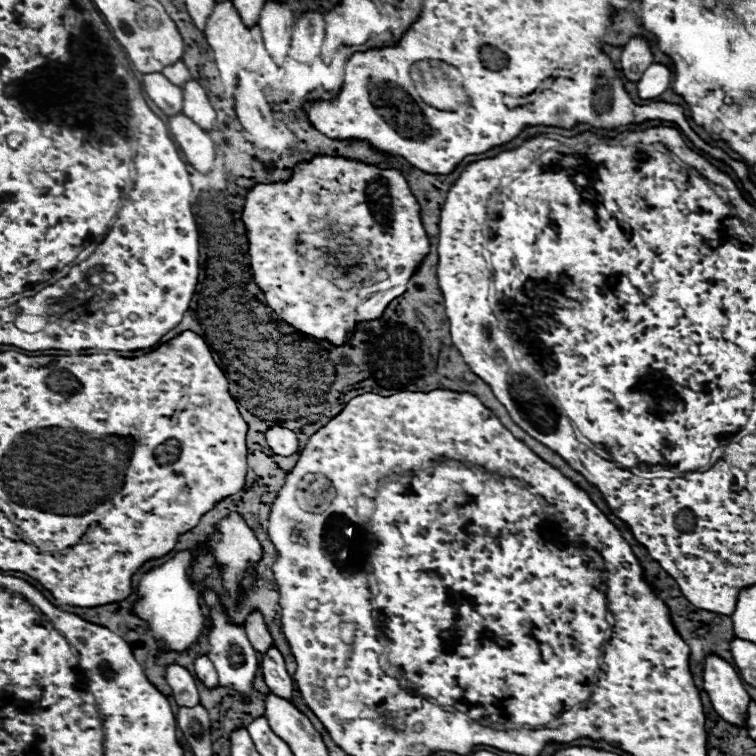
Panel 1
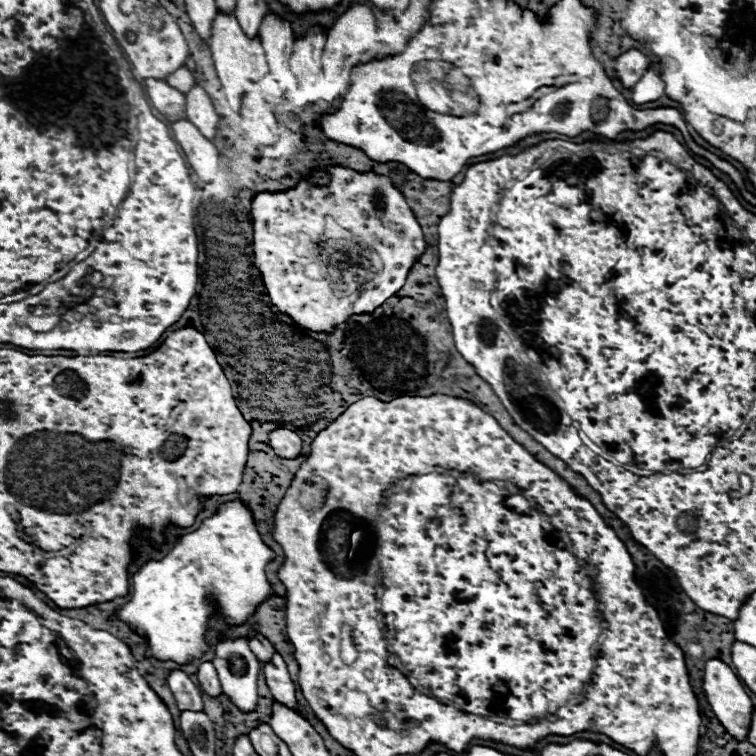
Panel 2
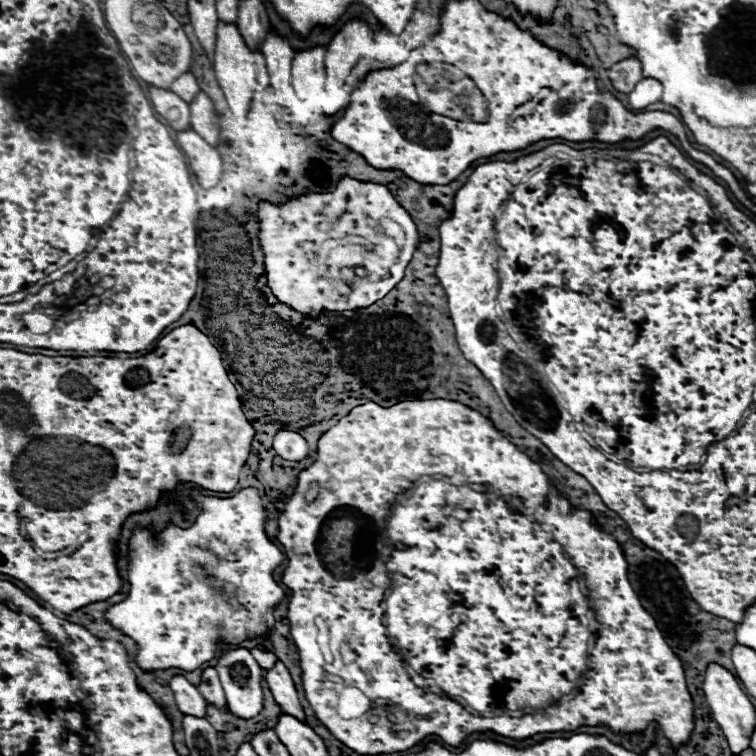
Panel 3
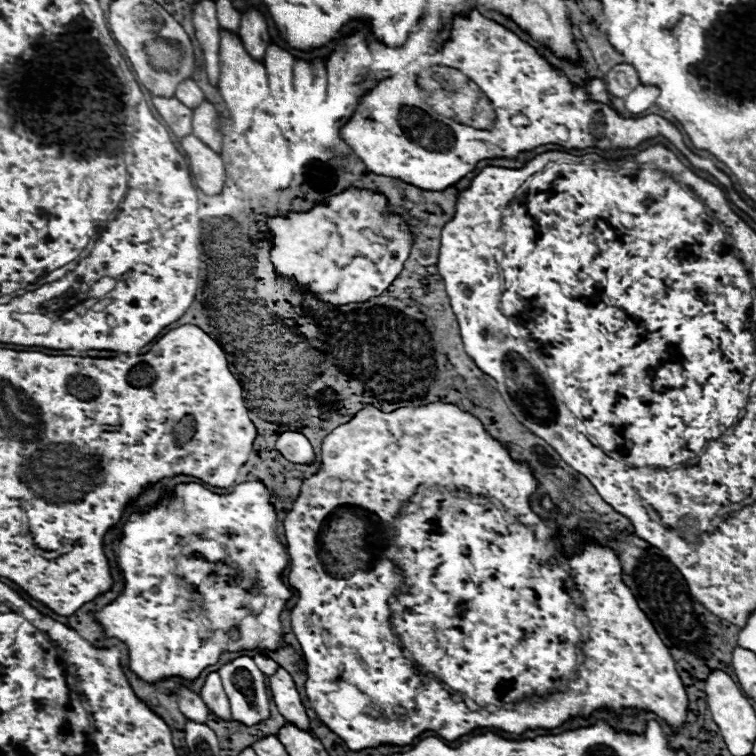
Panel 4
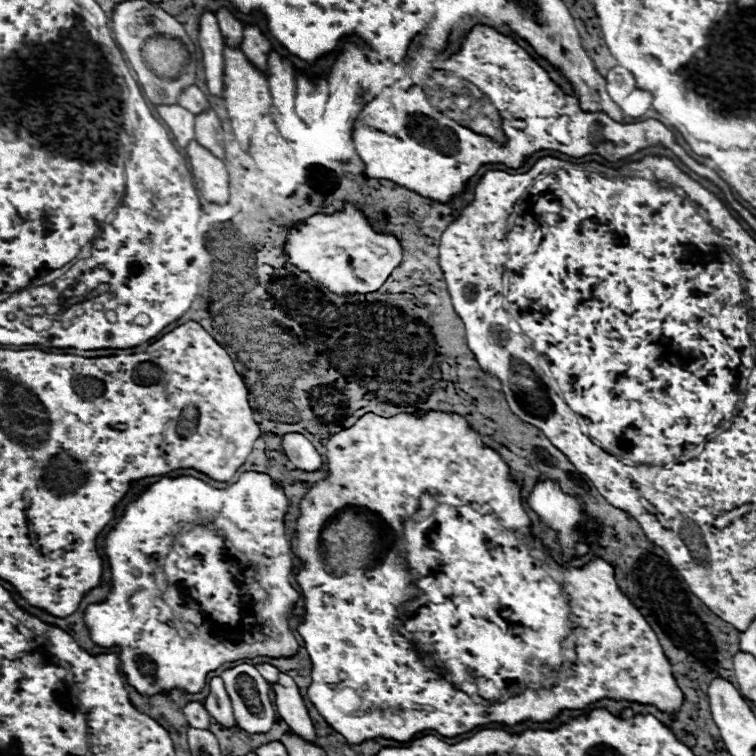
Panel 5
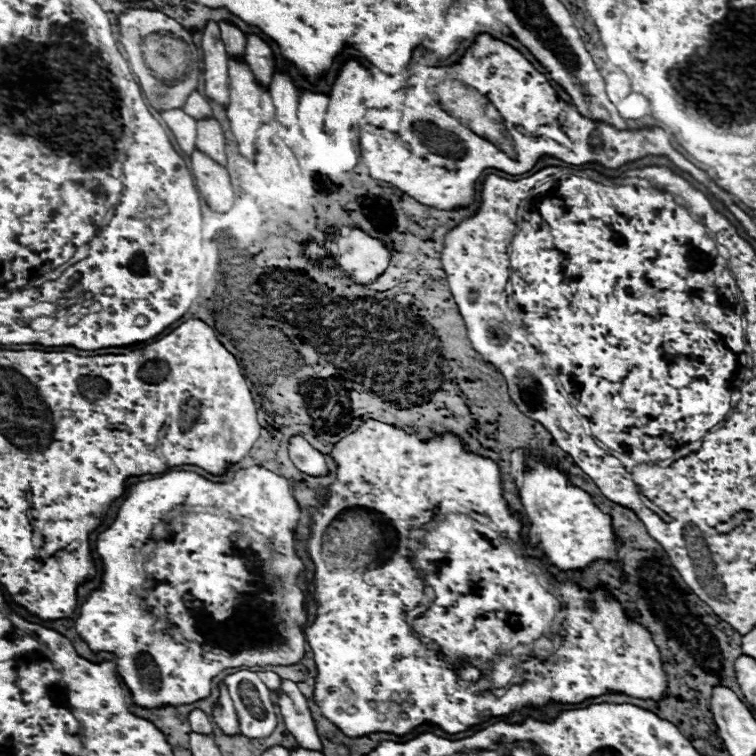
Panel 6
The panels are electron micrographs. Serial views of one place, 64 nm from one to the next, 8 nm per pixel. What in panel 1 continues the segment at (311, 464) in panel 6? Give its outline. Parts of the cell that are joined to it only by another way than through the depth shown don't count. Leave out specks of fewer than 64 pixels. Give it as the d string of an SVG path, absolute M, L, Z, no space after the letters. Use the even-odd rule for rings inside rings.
M282 426L270 428L266 432L266 442L278 456L292 456L300 448L300 442L298 442L296 434L288 428L282 428Z

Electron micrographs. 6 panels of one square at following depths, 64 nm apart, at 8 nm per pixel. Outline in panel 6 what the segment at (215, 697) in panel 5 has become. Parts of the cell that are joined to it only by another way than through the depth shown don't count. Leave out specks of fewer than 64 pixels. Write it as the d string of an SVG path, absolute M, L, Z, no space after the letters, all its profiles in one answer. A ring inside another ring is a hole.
M220 684L218 688L220 688L220 700L218 700L218 706L216 706L216 710L214 710L216 726L218 726L226 736L238 736L238 734L240 734L240 722L238 722L234 704L232 704L232 700L230 700L228 690L224 688L224 684Z

